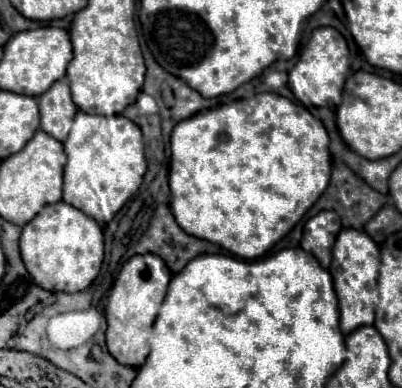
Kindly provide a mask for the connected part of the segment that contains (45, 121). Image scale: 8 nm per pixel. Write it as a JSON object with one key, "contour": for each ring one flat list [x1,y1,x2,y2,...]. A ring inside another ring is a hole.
{"contour":[[55,81,43,95,39,95,37,103,41,111,41,129,57,141,65,141,77,113,77,105,73,103,69,91,69,81]]}

